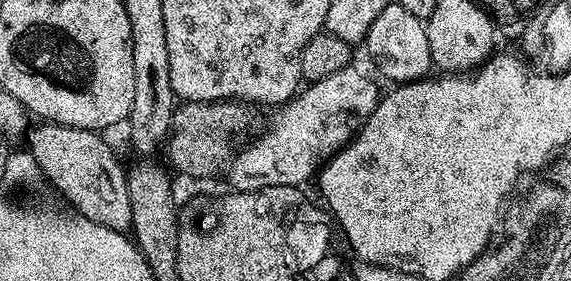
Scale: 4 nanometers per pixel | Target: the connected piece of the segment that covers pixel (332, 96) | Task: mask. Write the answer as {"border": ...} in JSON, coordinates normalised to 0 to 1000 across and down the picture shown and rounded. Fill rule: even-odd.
{"border":[[[625,238],[597,246],[574,267],[574,281],[541,292],[482,399],[487,406],[461,488],[426,530],[422,520],[408,548],[399,587],[401,669],[433,687],[471,658],[534,662],[534,644],[559,612],[564,544],[576,548],[611,516],[630,456],[629,423],[646,416],[664,356],[660,295]]]}

